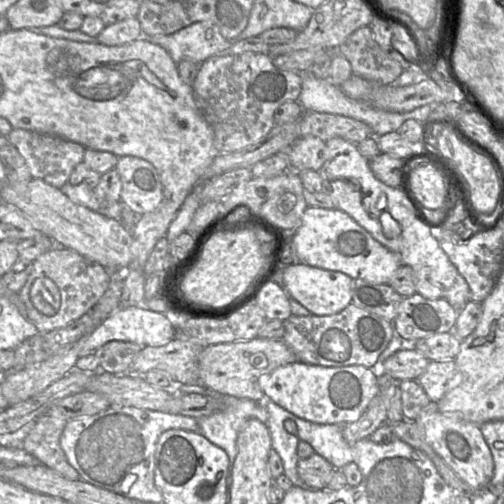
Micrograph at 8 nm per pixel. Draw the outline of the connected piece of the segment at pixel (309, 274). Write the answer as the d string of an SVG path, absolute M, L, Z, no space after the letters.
M304 263L283 268L283 283L286 293L315 316L334 315L346 308L352 300L353 280L342 272L324 270Z

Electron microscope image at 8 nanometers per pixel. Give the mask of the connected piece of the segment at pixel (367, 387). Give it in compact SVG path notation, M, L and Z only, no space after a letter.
M295 361L259 379L265 396L295 416L317 424L349 424L363 414L379 393L378 378L364 366L323 367Z

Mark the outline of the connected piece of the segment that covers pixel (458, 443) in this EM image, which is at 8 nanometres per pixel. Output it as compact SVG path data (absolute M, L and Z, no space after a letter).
M430 402L415 419L435 453L475 492L487 488L493 473L494 462L491 451L479 429L479 425L447 415L438 410L437 403Z

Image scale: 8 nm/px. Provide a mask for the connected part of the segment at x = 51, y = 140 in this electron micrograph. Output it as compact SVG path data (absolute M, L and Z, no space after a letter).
M13 128L7 138L25 160L32 178L42 179L56 188L68 182L73 169L84 159L85 147L57 136Z

